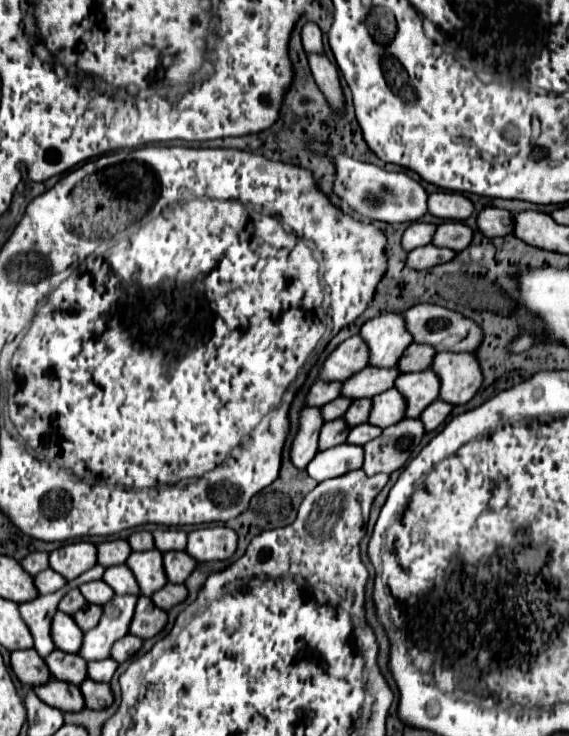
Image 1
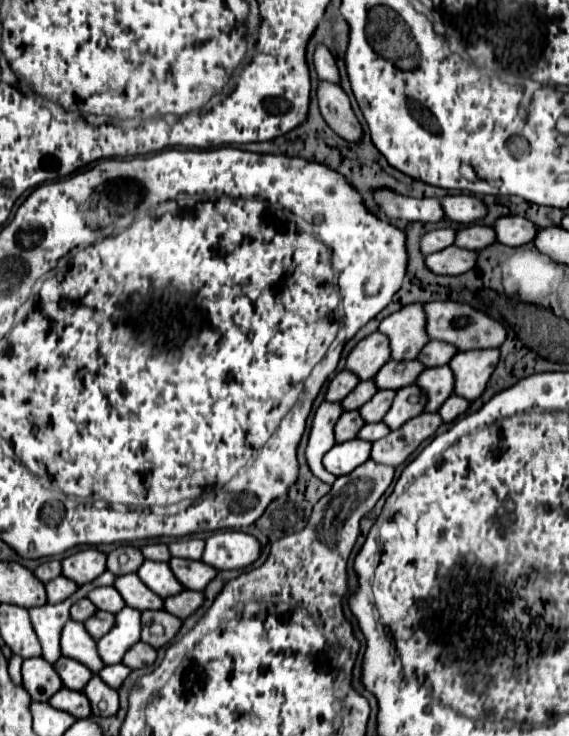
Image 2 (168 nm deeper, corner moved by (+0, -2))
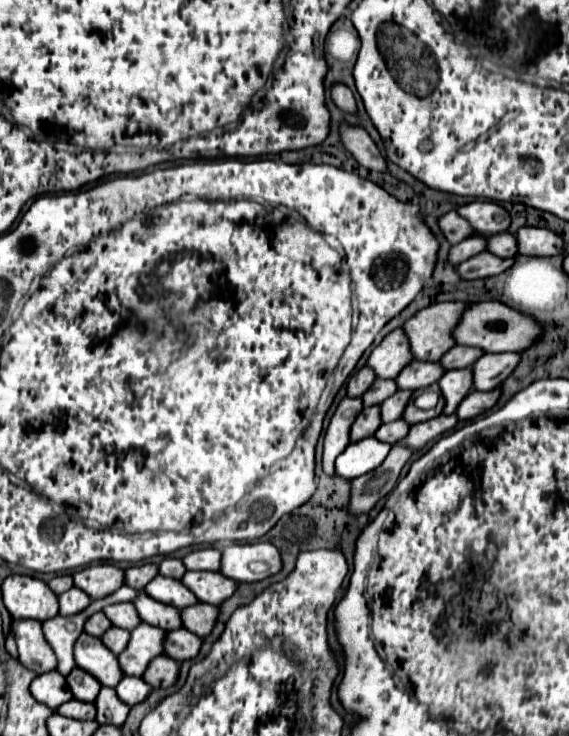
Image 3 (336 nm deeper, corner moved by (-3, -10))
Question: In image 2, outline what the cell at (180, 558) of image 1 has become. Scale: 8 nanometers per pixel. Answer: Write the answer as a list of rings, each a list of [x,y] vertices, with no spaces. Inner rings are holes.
[[[171,558],[169,566],[175,574],[175,578],[183,584],[183,588],[189,590],[203,590],[207,582],[217,574],[217,570],[201,560],[183,560],[183,558]]]

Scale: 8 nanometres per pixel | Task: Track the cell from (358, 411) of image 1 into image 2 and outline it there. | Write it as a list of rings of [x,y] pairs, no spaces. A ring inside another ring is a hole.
[[[379,390],[365,406],[359,408],[359,414],[365,422],[381,422],[387,410],[391,408],[395,392],[393,390]]]

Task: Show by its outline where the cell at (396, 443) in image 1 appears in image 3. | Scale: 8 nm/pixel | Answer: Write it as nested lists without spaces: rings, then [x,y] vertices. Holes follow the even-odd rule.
[[[440,414],[438,418],[432,418],[428,422],[420,422],[420,424],[414,424],[408,432],[408,436],[402,440],[404,444],[408,444],[410,448],[414,450],[420,450],[424,448],[430,440],[436,440],[438,436],[442,436],[444,432],[452,430],[458,426],[458,418],[456,414],[452,416],[446,416],[446,414]]]

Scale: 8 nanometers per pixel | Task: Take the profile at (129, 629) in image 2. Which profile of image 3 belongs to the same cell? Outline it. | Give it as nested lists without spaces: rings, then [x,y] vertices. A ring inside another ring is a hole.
[[[142,622],[132,630],[128,648],[118,656],[118,662],[128,676],[142,676],[150,660],[164,654],[164,630]]]

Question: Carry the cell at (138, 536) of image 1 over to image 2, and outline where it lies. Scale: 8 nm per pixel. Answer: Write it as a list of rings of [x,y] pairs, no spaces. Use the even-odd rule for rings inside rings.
[[[157,542],[157,544],[145,544],[145,546],[141,546],[141,552],[143,552],[143,556],[145,556],[147,560],[169,562],[169,558],[171,558],[167,546],[161,544],[161,542]]]

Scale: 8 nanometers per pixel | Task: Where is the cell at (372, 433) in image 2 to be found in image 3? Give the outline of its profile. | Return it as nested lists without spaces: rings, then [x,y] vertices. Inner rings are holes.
[[[402,418],[396,420],[396,422],[390,422],[390,424],[382,424],[378,430],[376,430],[376,438],[382,440],[382,442],[388,442],[388,444],[396,444],[400,442],[402,438],[406,438],[410,426],[408,422],[404,422]]]

